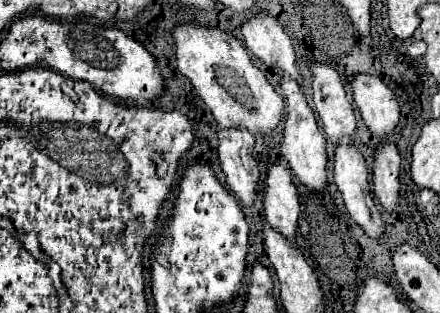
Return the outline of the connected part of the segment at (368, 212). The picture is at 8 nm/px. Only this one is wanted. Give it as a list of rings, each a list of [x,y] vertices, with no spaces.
[[[342,138],[338,142],[338,148],[336,148],[336,154],[334,154],[334,184],[338,186],[338,190],[342,192],[344,196],[344,204],[352,216],[352,220],[364,230],[364,234],[372,240],[380,240],[384,234],[386,234],[386,222],[372,198],[372,184],[370,184],[370,178],[368,178],[368,168],[366,168],[366,162],[364,162],[364,156],[360,154],[360,150],[352,144],[352,140],[348,138]]]

